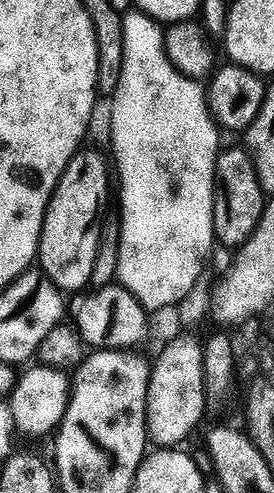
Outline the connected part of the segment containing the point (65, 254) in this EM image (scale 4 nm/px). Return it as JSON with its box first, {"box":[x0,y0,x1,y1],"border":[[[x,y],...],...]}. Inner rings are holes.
{"box":[38,149,114,293],"border":[[[81,149],[68,163],[68,168],[62,173],[56,191],[52,195],[48,212],[44,218],[44,235],[40,238],[38,267],[61,293],[69,293],[68,291],[76,291],[72,293],[83,292],[92,282],[91,274],[94,273],[95,258],[98,257],[99,251],[101,220],[109,206],[109,204],[107,205],[108,190],[111,187],[113,190],[114,187],[113,180],[112,183],[108,180],[108,171],[110,175],[109,160],[107,163],[96,151]]]}

